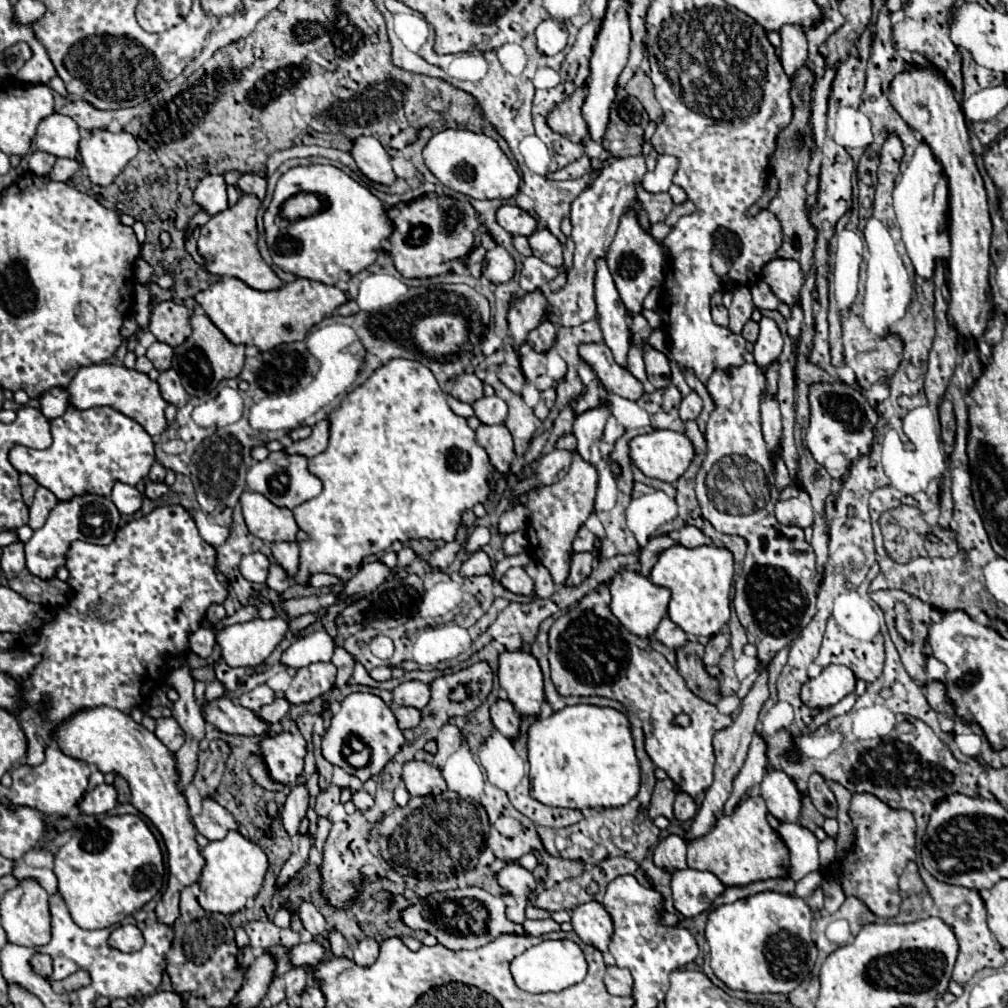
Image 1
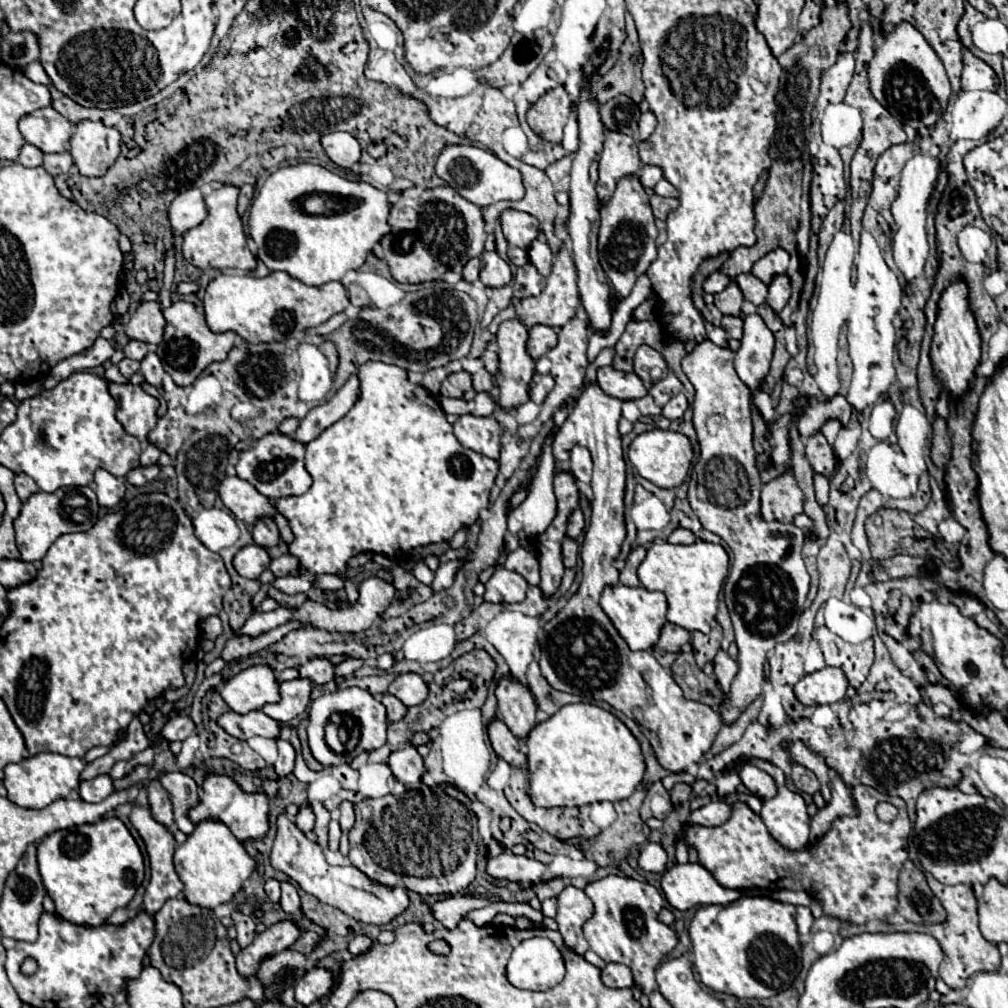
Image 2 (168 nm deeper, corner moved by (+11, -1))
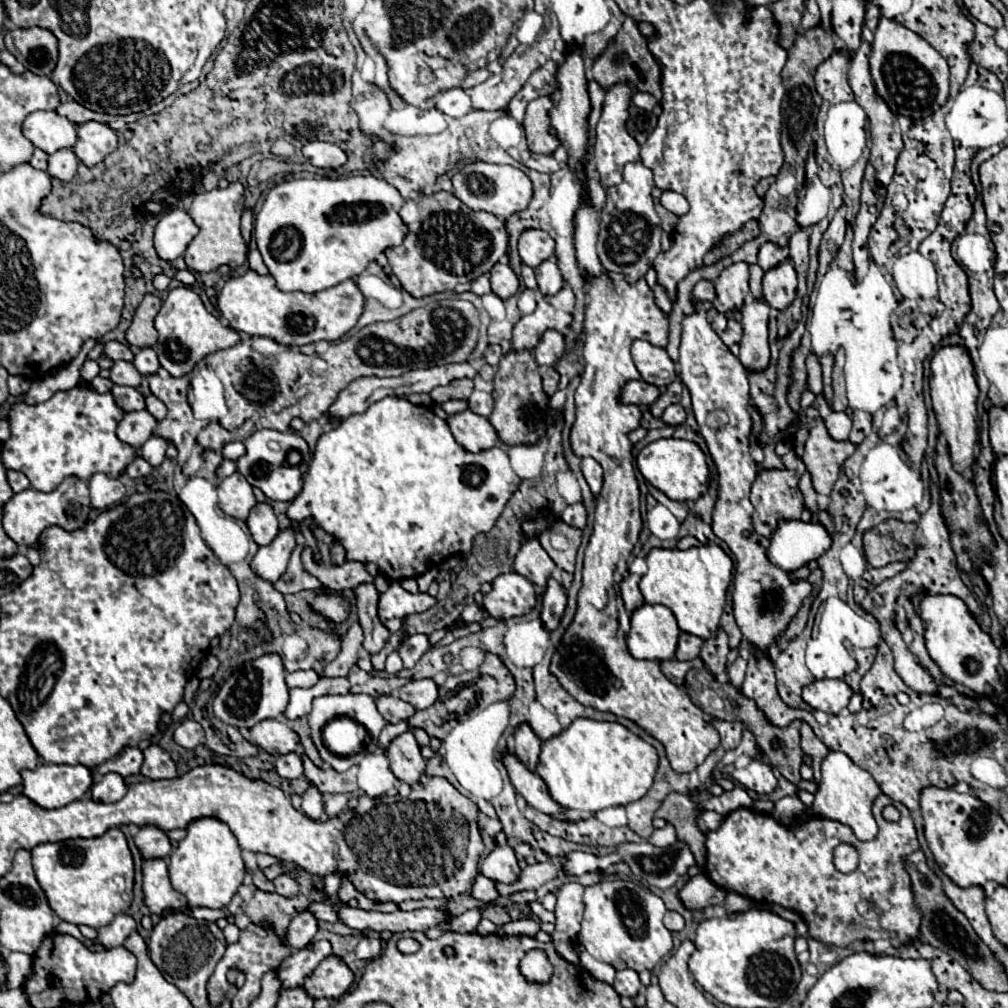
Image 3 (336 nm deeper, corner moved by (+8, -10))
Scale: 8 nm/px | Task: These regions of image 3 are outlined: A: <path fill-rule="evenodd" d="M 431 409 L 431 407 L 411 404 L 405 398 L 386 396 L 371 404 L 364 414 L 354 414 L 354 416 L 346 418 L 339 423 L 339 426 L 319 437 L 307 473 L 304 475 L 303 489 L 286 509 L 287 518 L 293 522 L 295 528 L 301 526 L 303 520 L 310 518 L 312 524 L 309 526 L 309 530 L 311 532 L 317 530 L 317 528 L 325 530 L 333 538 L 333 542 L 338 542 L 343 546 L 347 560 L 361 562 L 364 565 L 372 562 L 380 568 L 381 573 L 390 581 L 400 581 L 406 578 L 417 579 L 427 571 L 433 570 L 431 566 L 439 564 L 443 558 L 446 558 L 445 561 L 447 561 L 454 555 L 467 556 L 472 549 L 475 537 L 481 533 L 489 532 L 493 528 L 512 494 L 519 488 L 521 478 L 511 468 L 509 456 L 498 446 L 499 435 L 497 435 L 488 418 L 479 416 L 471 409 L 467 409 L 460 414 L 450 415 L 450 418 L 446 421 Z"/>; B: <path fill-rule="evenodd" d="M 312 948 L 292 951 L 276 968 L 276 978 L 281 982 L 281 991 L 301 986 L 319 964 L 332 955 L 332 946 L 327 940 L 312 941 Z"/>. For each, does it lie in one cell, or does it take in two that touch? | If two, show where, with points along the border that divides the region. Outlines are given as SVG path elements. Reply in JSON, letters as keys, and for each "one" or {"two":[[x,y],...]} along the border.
{"A":{"two":[[448,421],[452,437],[467,451],[477,452],[497,445]]},"B":"one"}

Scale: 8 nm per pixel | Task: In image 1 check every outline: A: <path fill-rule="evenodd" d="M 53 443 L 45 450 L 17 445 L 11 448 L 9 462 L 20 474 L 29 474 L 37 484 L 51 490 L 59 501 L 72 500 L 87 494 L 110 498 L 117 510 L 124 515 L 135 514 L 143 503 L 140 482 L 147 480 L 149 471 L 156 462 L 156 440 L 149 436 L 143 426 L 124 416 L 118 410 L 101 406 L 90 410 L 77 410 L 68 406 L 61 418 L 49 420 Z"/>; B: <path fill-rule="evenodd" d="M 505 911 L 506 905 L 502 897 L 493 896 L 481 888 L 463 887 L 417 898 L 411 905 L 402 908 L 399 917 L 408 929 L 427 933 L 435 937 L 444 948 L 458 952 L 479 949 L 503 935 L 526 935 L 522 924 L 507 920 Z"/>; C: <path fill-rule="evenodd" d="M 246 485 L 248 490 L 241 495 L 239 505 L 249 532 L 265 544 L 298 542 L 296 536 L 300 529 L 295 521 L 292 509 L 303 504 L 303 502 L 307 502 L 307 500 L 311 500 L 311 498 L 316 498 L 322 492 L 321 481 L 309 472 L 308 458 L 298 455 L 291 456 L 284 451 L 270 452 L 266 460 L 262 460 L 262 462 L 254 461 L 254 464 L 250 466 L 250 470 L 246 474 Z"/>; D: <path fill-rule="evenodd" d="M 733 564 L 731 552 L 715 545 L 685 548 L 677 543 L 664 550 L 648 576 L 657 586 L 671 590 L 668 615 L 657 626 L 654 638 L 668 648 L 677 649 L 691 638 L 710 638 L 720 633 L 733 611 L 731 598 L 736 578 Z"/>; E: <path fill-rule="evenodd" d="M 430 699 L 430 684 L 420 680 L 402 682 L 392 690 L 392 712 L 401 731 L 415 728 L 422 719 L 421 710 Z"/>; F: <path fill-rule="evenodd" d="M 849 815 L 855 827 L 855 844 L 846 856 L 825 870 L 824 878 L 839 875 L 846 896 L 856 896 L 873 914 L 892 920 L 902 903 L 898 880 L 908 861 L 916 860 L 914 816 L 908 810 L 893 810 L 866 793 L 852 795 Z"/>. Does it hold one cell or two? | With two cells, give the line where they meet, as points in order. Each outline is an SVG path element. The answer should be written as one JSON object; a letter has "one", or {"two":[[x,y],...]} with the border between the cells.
{"A":{"two":[[138,487],[117,481],[112,486],[110,497]]},"B":"one","C":{"two":[[248,489],[262,494],[280,508],[291,510]]},"D":{"two":[[668,615],[674,623],[691,637]]},"E":{"two":[[393,705],[407,705],[419,711]]},"F":"one"}

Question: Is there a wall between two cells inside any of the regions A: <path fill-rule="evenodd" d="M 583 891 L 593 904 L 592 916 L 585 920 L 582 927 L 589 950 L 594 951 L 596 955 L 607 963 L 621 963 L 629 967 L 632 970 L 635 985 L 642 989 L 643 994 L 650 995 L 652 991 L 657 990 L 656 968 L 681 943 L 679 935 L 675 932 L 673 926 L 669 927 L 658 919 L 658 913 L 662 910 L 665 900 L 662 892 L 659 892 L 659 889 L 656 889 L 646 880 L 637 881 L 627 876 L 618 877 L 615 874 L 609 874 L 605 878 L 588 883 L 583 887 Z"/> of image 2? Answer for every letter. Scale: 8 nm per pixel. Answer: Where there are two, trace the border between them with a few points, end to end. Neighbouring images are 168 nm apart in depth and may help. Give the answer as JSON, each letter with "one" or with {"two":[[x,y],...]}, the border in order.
{"A":"one"}

